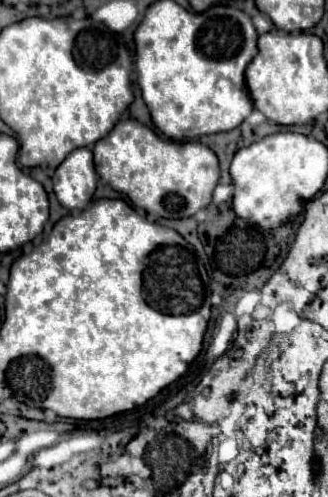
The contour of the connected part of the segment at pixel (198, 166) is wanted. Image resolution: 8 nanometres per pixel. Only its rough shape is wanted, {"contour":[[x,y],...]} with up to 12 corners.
{"contour":[[118,121],[94,145],[100,179],[136,207],[194,217],[220,179],[200,141]]}

